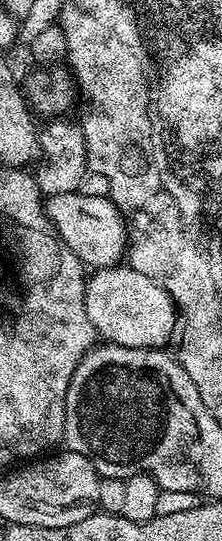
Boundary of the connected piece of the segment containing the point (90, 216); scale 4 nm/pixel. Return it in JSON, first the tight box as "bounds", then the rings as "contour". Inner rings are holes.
{"bounds":[45,189,127,268],"contour":[[[74,189],[45,199],[45,212],[57,235],[86,268],[116,267],[127,255],[127,219],[109,197],[87,197]]]}

